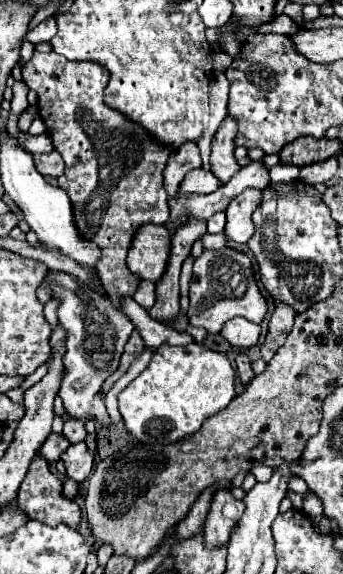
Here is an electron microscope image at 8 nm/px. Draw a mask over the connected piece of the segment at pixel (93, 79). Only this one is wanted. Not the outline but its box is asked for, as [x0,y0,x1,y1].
[22,52,170,312]

